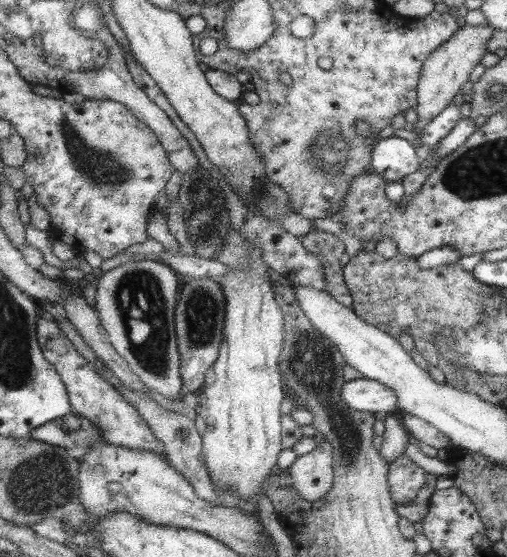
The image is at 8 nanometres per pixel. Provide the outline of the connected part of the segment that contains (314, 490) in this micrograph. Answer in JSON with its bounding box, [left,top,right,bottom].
[286,443,334,502]

